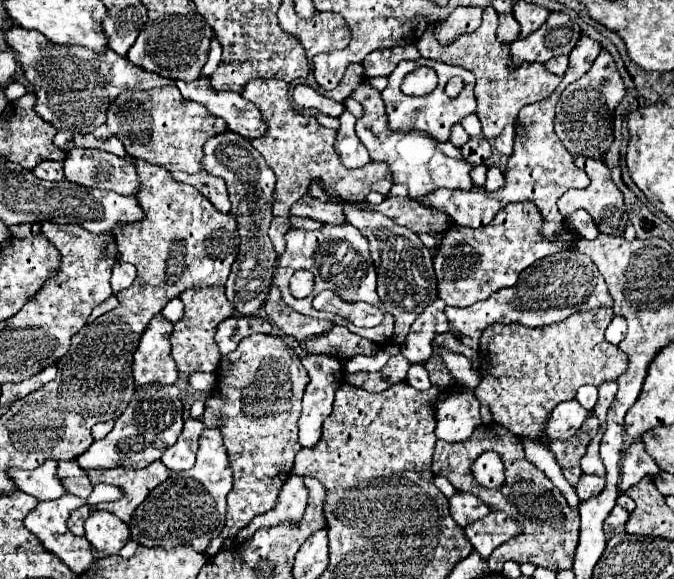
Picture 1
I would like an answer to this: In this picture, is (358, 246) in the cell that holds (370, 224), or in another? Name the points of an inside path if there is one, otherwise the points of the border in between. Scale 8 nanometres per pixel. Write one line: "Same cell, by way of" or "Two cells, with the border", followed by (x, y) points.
Two cells, with the border (347, 223), (357, 228), (360, 234), (368, 239), (369, 251), (377, 274), (377, 293), (382, 301), (383, 309)

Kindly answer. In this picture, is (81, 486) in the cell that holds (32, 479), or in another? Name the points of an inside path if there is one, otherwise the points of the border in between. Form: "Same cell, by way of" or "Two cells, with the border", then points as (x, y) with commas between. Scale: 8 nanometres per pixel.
Two cells, with the border (59, 461), (57, 475), (59, 475), (60, 480), (62, 480), (62, 482), (64, 483), (64, 486), (67, 486), (69, 493)

